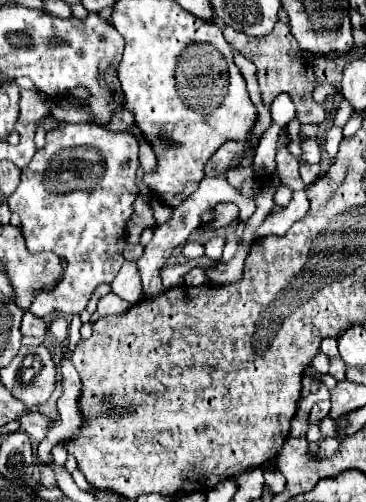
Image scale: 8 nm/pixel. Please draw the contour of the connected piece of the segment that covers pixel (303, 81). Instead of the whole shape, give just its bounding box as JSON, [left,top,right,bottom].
[228,20,324,124]

